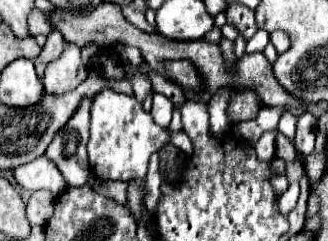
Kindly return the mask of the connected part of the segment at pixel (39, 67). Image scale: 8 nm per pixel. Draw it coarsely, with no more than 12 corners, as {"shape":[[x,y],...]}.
{"shape":[[52,30],[36,64],[40,78],[48,62],[60,58],[66,40]]}

